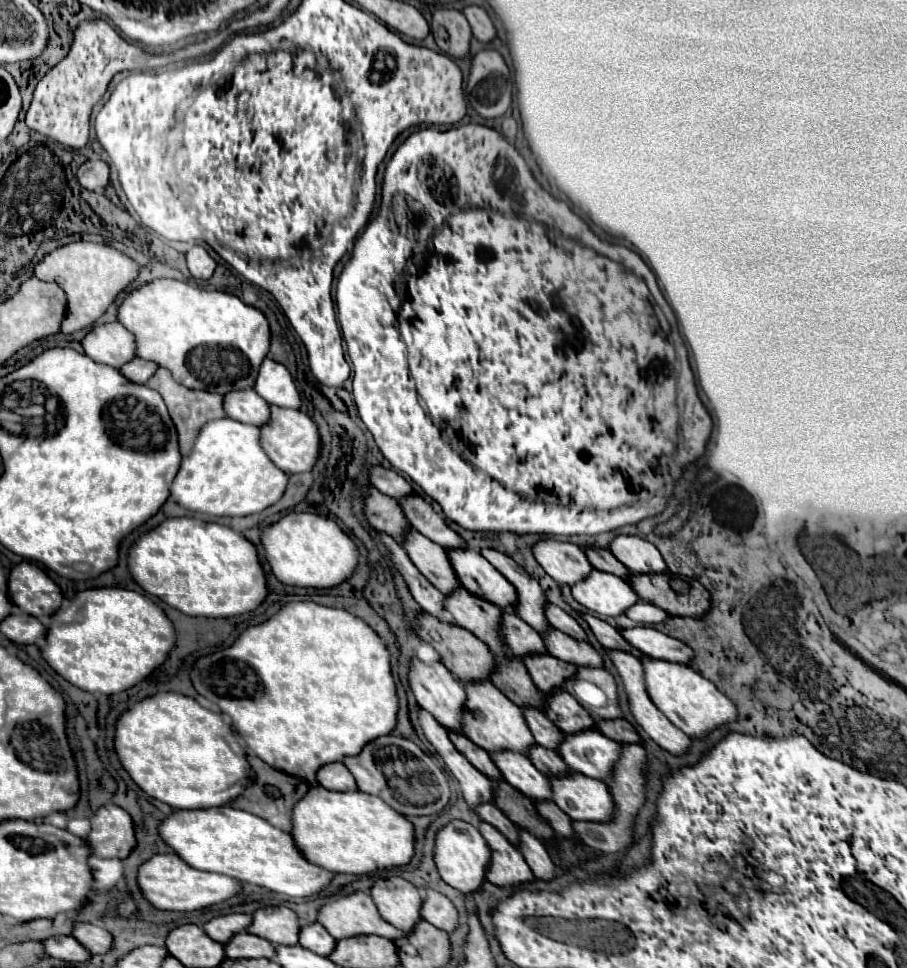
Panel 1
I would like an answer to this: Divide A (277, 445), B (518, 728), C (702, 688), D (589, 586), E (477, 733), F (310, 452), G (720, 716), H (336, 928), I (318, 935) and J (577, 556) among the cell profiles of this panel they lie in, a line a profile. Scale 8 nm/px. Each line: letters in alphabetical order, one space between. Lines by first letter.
A F
B E
C G
D
H
I
J

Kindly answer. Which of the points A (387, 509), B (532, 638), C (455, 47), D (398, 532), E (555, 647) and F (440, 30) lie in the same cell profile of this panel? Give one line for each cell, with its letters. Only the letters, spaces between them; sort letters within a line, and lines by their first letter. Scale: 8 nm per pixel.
A D
B
C F
E

